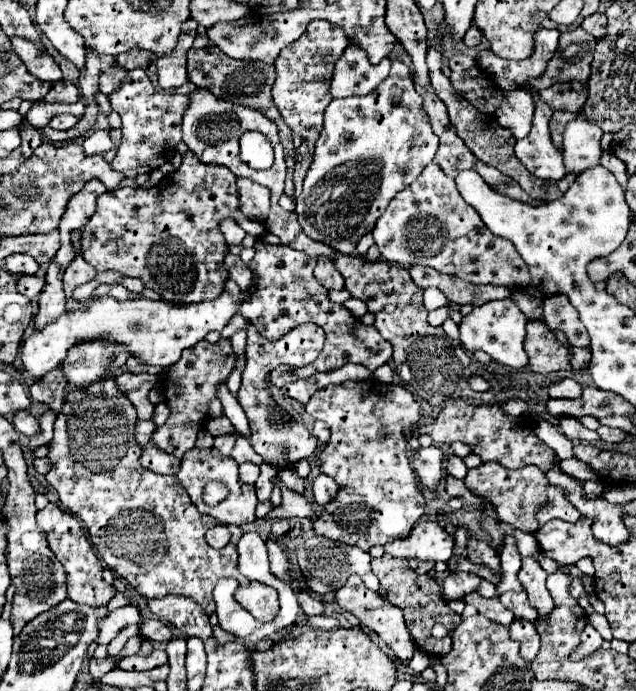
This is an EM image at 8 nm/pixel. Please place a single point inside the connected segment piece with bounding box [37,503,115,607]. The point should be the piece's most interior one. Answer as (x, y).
(66, 538)

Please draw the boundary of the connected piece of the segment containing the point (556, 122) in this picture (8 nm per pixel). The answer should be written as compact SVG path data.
M555 111L553 117L551 117L551 137L553 137L553 143L561 149L561 143L563 143L563 131L565 131L565 125L575 119L573 113L569 111Z

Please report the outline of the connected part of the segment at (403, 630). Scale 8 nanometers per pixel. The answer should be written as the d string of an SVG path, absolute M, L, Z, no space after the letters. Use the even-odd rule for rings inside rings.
M357 577L349 579L349 583L345 583L345 587L341 587L341 591L335 593L335 597L337 597L337 605L339 607L343 607L349 613L353 613L355 617L359 617L361 625L373 629L385 641L385 645L395 653L397 661L401 661L403 665L409 665L409 661L413 659L415 647L413 647L411 635L409 635L409 631L407 631L407 627L403 623L403 615L401 615L401 609L399 607L389 607L385 603L385 599L381 599L375 591L369 591L361 583L361 579L357 579Z

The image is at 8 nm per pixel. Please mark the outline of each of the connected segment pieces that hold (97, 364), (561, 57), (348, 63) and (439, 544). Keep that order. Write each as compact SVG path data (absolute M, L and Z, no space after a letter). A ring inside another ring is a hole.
M79 343L69 349L61 367L73 387L87 387L89 383L103 379L105 365L111 361L111 355L123 349L125 347L117 343Z
M577 27L575 31L561 33L559 47L553 59L547 63L545 77L533 79L533 87L547 89L555 83L569 83L569 81L587 83L595 43L597 39L591 33L583 31L581 27Z
M349 43L343 55L335 61L335 71L331 79L331 95L333 97L351 97L351 95L367 95L389 75L389 57L385 57L379 65L371 65L367 53L357 45Z
M419 521L405 539L385 545L385 553L393 557L417 557L423 561L449 561L453 557L455 537L449 535L439 521Z

